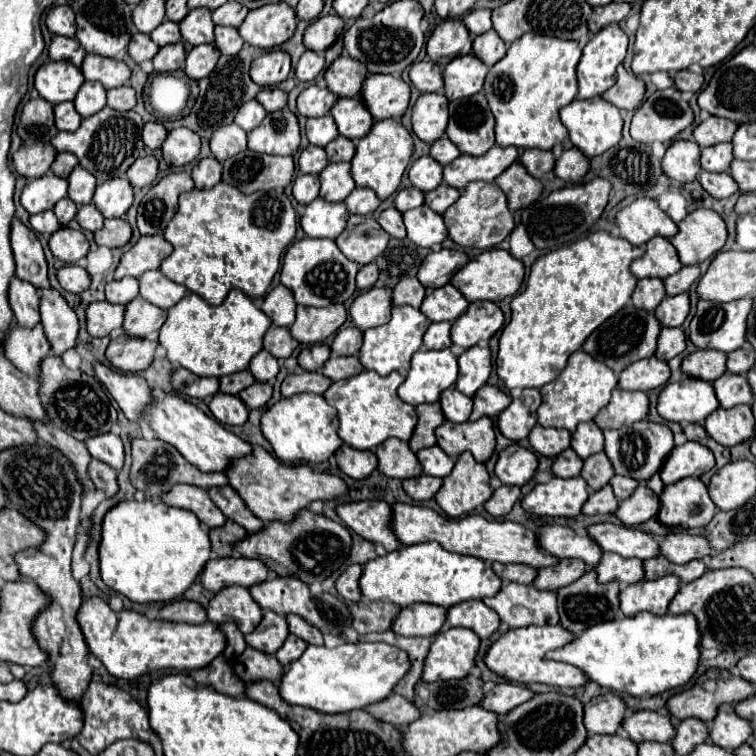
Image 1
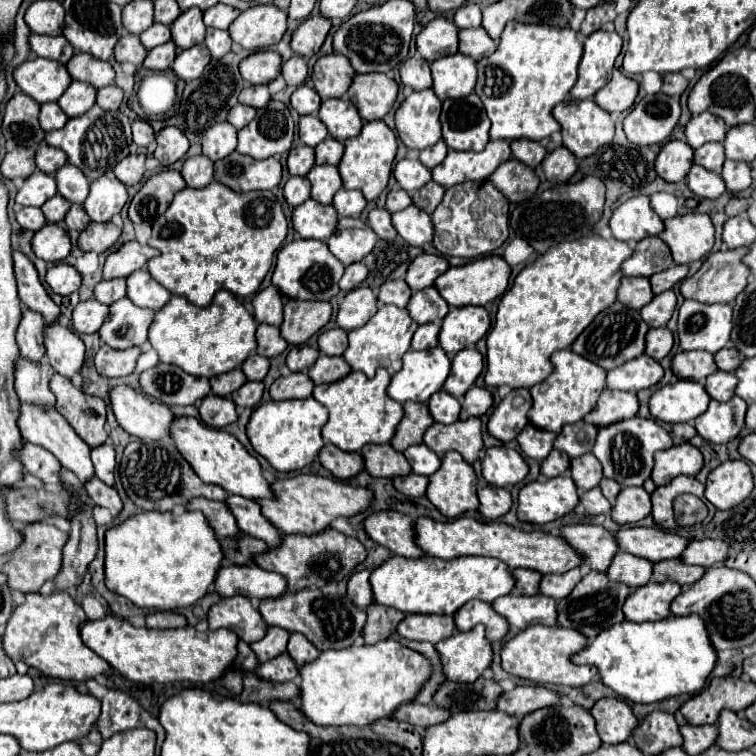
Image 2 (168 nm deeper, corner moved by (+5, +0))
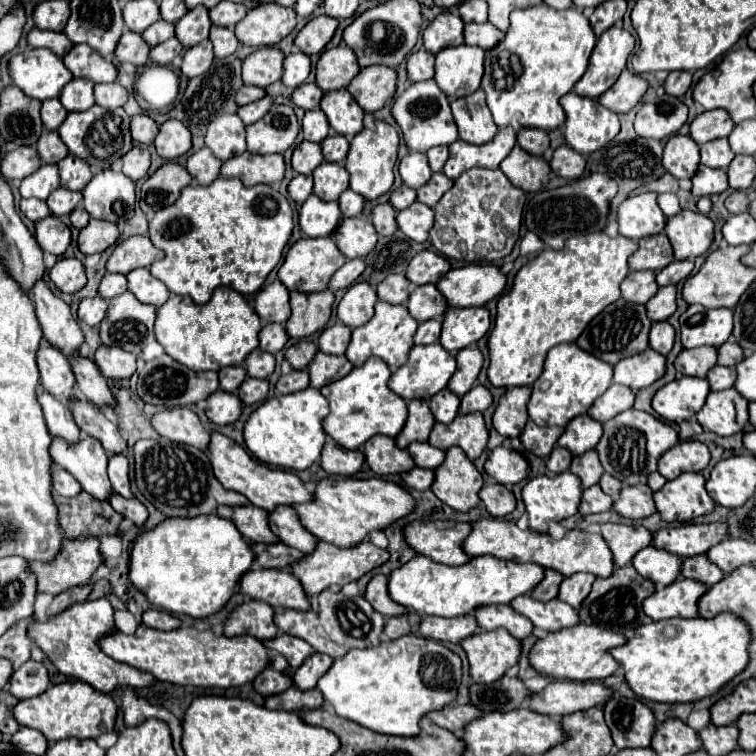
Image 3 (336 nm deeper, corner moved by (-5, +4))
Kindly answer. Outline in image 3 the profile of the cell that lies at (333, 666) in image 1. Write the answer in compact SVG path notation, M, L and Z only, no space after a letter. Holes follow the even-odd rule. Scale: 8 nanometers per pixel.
M408 634L376 648L350 650L344 658L334 660L332 668L318 680L318 688L326 704L346 720L380 734L416 736L422 716L454 702L460 678L462 660L458 654L430 638Z

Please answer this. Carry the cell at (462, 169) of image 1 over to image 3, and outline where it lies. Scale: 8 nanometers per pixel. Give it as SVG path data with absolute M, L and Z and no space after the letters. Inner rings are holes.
M512 126L498 130L498 134L488 144L482 144L482 146L474 146L464 140L456 140L450 146L450 158L444 164L442 172L448 178L456 180L464 170L470 170L470 168L496 170L514 146L516 146L516 132Z

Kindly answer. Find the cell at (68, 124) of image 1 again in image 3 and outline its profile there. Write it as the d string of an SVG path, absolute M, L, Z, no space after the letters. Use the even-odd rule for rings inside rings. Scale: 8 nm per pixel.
M52 98L52 100L46 100L42 102L42 110L40 110L40 116L42 116L42 124L46 130L56 130L64 118L66 118L66 108L60 104L58 98Z

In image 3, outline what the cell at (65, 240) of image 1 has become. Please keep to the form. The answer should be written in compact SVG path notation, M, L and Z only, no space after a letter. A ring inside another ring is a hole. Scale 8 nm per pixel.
M46 216L46 218L38 220L34 238L38 240L38 244L44 252L50 252L54 256L62 256L72 240L70 228L66 224L62 224L56 216Z

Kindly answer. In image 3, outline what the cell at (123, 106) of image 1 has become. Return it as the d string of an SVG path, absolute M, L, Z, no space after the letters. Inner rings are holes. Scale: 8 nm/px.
M110 82L110 84L96 84L94 86L94 98L96 104L102 108L118 108L124 106L124 102L128 100L128 92L126 88L122 88L118 82Z

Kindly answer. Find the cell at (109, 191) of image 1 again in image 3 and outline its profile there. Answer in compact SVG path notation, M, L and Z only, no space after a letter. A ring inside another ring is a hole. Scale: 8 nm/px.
M102 170L82 190L82 204L92 218L118 222L134 216L134 182L122 172Z

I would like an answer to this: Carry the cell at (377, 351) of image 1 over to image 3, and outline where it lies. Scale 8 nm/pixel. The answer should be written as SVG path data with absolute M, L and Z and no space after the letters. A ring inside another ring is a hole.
M376 302L376 312L370 318L370 322L352 330L352 338L350 338L350 346L346 350L346 358L354 366L362 366L370 356L380 356L388 364L388 368L392 372L396 372L408 360L408 352L414 346L412 336L414 336L416 328L418 328L418 322L408 314L408 308L404 304L392 306L392 304L386 304L386 302Z

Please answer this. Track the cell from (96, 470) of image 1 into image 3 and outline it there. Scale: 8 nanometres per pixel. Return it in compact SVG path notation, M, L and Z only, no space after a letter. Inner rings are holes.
M114 494L114 496L110 496L110 506L112 506L118 514L122 514L124 518L132 520L136 526L142 526L142 524L146 522L146 518L148 518L146 506L144 506L140 500L136 500L136 498L128 500L128 498L122 498L122 496Z

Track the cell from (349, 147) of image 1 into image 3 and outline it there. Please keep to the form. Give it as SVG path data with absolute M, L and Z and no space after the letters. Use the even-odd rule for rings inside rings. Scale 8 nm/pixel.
M330 134L330 136L326 136L324 140L322 140L322 144L320 144L320 148L322 148L322 154L324 154L324 160L328 160L328 162L344 162L346 160L346 154L348 154L348 150L350 150L350 144L348 144L348 140L344 138L344 136L340 136L340 134Z

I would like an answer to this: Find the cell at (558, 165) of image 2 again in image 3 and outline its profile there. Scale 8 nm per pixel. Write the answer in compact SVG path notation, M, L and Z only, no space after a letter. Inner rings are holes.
M560 146L560 148L556 148L554 150L554 156L552 156L552 160L550 160L550 168L558 174L558 176L562 176L562 178L566 178L566 180L576 180L576 178L580 178L582 176L582 172L584 172L584 164L586 164L586 160L584 160L584 156L580 156L578 152L574 152L570 146Z

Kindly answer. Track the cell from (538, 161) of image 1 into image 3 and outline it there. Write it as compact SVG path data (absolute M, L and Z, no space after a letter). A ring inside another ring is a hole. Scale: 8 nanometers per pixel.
M520 128L516 138L518 138L520 148L524 148L526 152L536 154L536 156L544 154L544 150L550 146L546 130L540 130L540 128Z

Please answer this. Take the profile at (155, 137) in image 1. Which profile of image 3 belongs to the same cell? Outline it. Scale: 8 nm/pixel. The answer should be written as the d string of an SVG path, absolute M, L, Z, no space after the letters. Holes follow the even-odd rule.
M136 114L130 120L130 132L132 132L132 140L134 142L152 144L156 134L158 134L158 126L148 114Z

